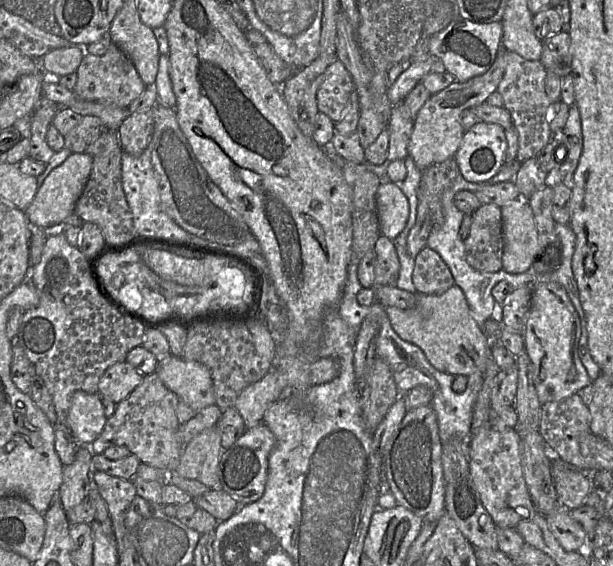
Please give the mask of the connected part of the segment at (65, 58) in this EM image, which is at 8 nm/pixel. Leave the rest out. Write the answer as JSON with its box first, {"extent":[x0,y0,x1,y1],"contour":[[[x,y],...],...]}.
{"extent":[41,45,86,78],"contour":[[[72,45],[54,49],[42,56],[41,69],[49,76],[60,78],[77,72],[86,52],[86,45]]]}

